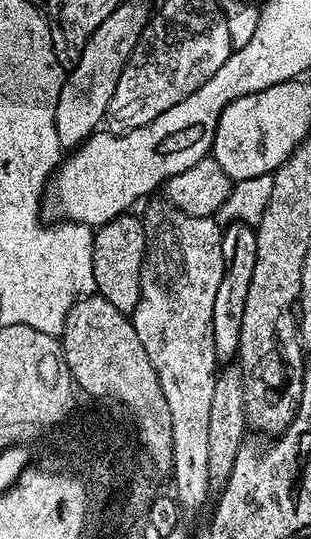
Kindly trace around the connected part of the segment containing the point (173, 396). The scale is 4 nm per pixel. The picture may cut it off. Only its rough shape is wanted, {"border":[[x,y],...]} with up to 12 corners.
{"border":[[146,226],[130,315],[172,417],[174,497],[208,498],[222,226]]}

